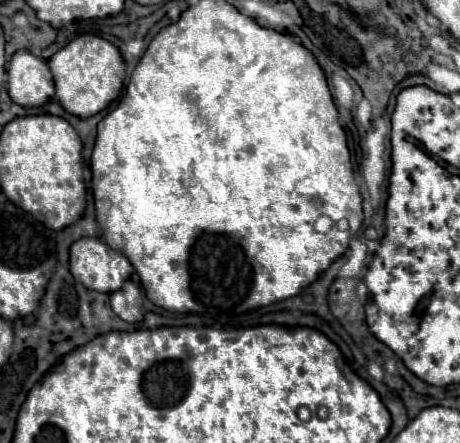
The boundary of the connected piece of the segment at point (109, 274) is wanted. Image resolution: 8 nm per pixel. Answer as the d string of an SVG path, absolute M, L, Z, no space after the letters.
M82 237L70 247L70 273L80 281L86 289L112 293L122 287L122 283L132 275L130 261L120 252L110 249L102 239Z

